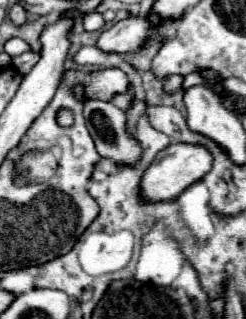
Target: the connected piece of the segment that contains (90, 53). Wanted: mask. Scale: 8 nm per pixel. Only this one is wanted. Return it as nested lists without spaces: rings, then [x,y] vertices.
[[[92,46],[92,48],[82,48],[82,50],[78,50],[78,54],[74,56],[76,58],[76,62],[78,64],[94,64],[94,66],[104,66],[106,64],[106,56],[108,54],[104,54],[104,52],[100,52],[96,46]]]

